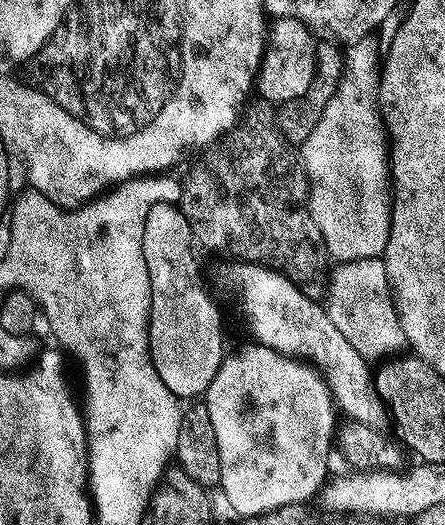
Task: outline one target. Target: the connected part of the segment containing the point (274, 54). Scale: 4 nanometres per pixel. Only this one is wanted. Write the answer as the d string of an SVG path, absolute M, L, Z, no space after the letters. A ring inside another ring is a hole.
M279 17L267 32L266 49L255 81L257 96L273 105L283 105L302 98L315 77L315 47L317 38L299 20Z

